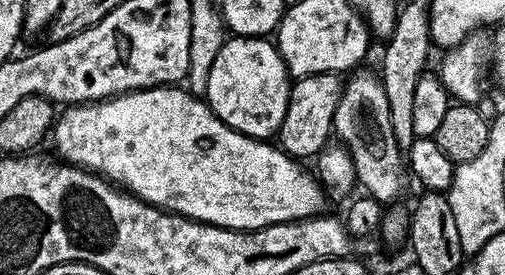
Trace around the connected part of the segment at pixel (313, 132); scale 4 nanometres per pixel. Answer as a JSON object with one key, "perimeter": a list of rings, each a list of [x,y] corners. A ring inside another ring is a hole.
{"perimeter":[[[321,72],[315,76],[299,76],[290,85],[288,110],[284,122],[276,133],[277,143],[282,151],[295,158],[317,157],[327,147],[334,127],[334,115],[338,105],[338,95],[342,92],[344,80],[339,73]]]}

